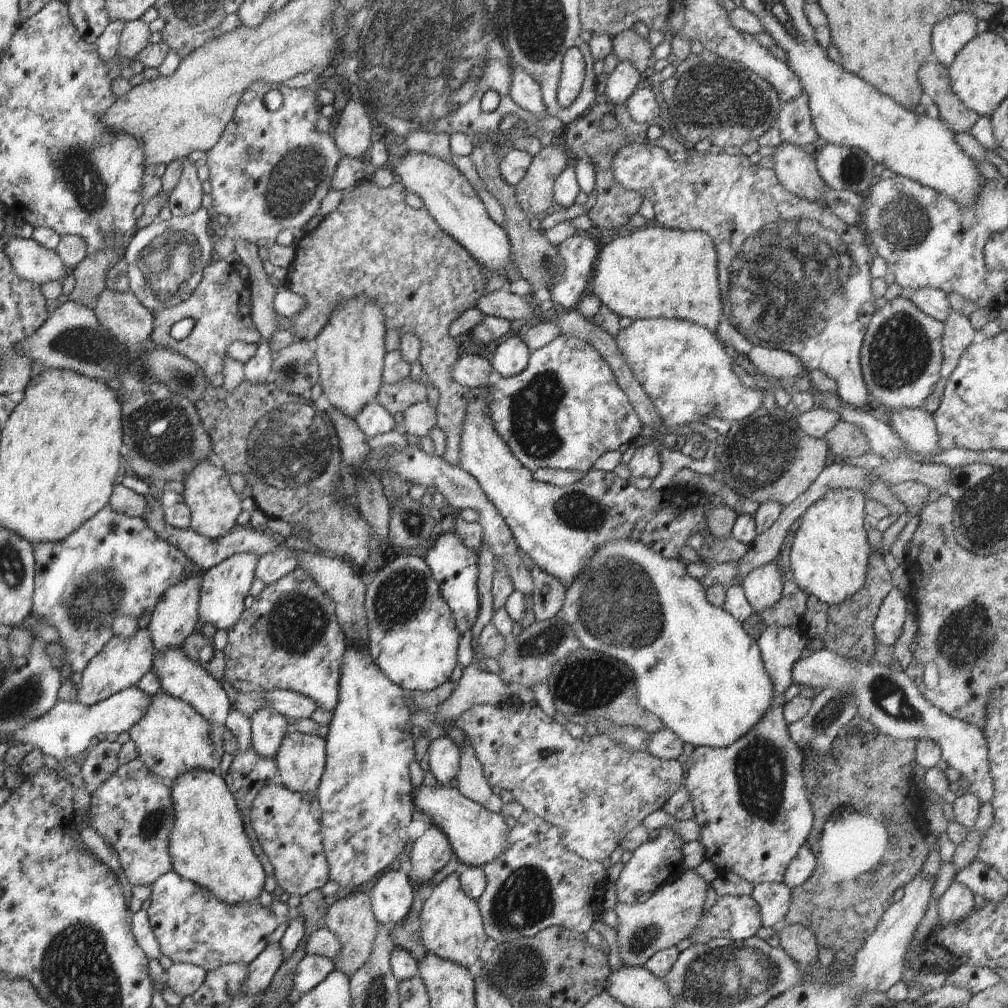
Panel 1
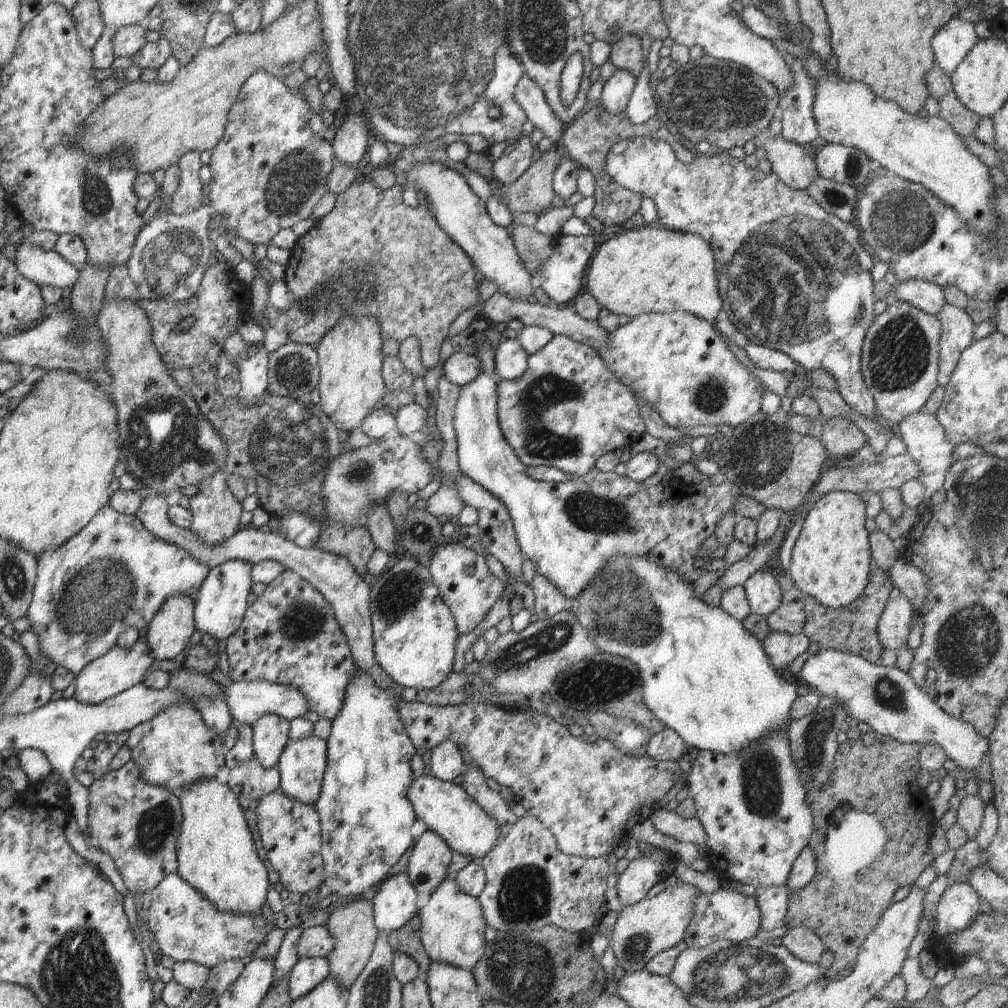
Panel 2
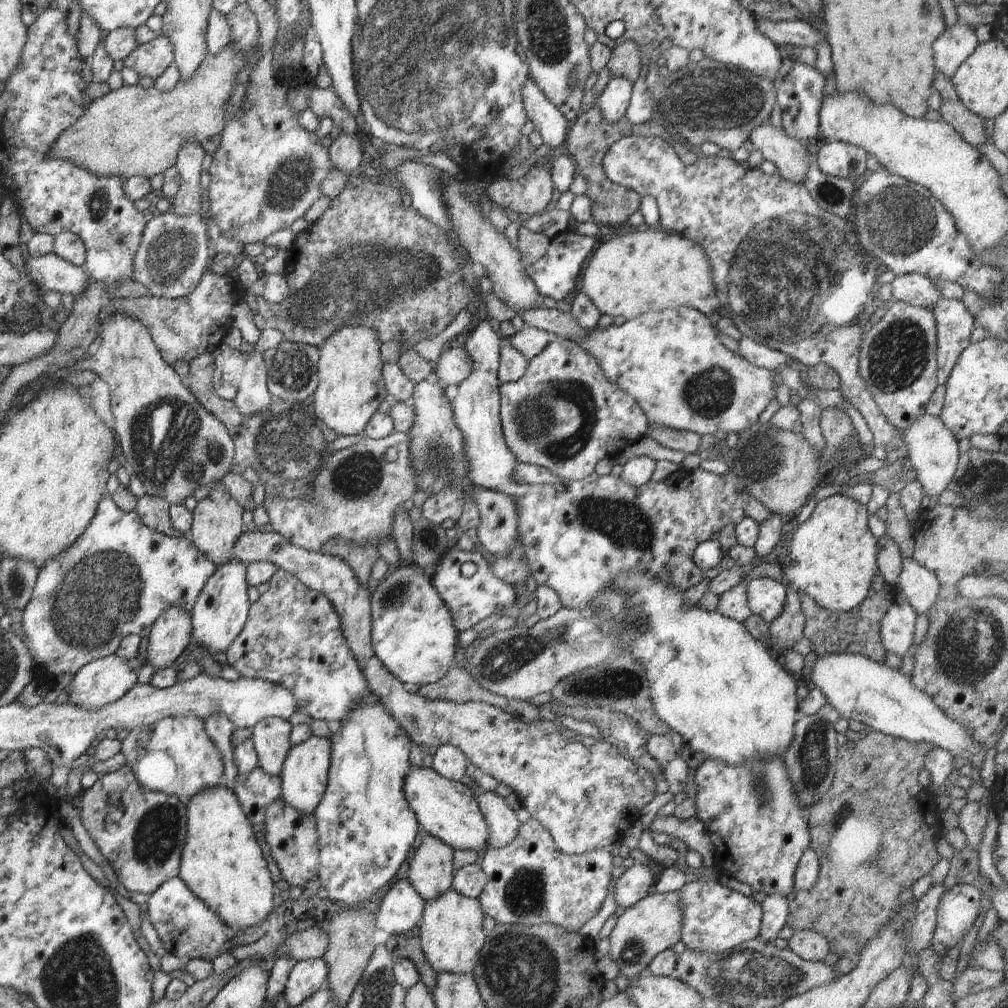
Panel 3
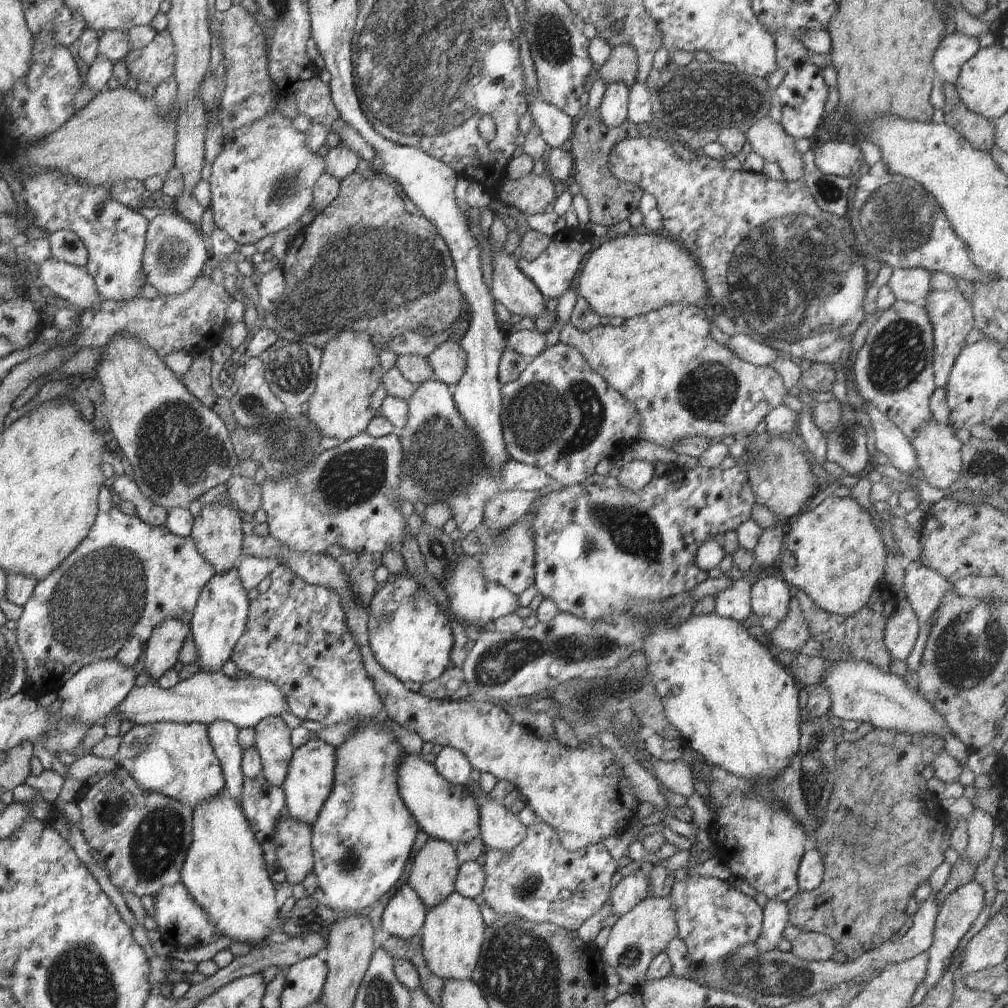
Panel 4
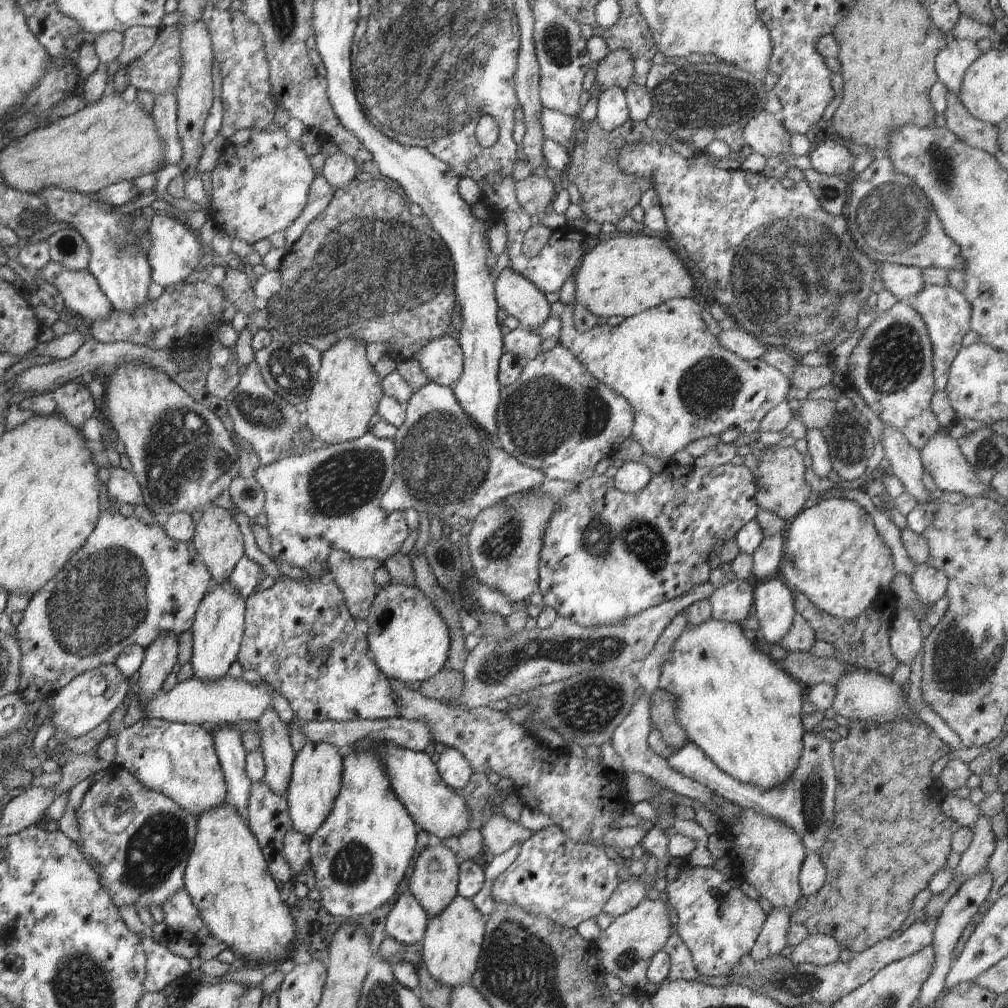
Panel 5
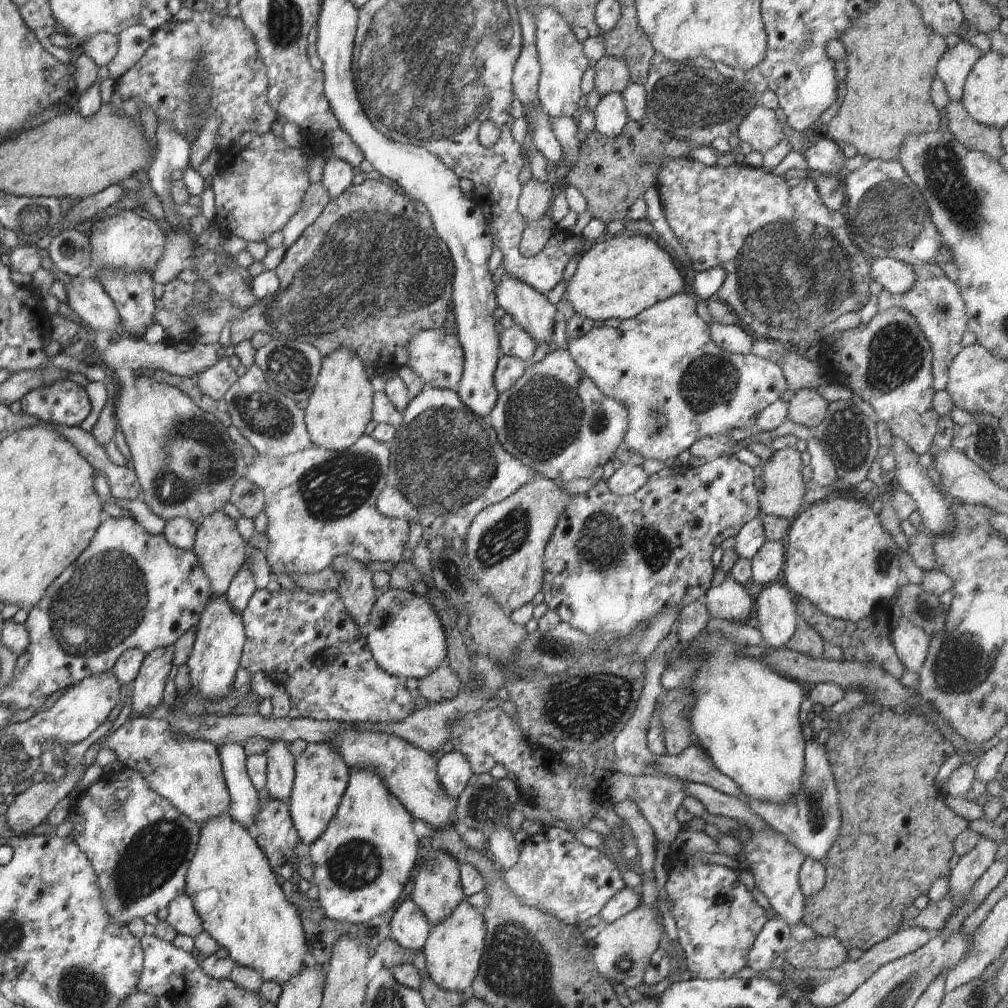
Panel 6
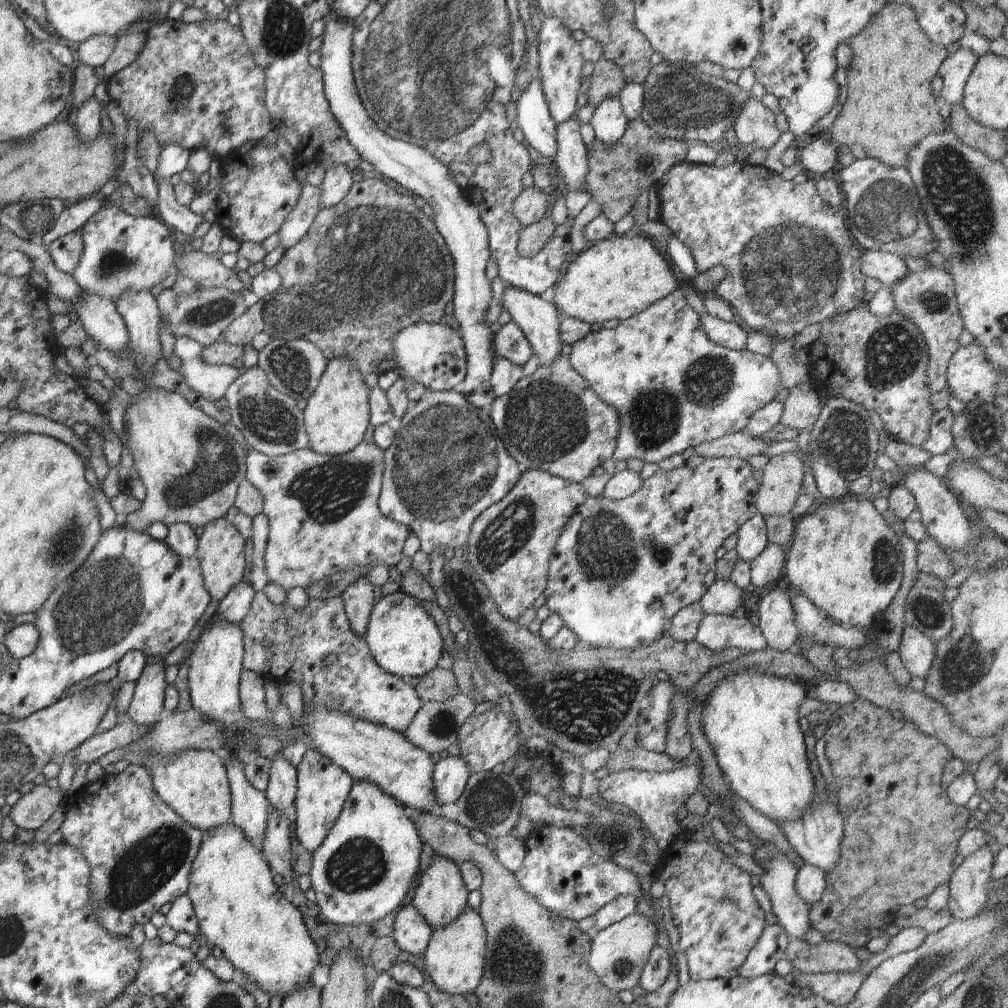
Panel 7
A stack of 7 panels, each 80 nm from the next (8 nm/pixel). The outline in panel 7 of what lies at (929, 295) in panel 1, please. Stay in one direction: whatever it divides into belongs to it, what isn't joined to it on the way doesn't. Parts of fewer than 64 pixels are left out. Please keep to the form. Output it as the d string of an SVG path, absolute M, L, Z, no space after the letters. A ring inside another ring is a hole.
M863 251L861 269L867 277L880 280L886 287L893 287L909 273L901 258L884 251Z

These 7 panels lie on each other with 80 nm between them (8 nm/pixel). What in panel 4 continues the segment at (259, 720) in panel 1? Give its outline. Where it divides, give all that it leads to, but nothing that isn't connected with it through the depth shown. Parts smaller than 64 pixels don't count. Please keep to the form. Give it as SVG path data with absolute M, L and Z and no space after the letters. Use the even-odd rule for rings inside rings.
M268 717L254 728L254 748L261 756L263 775L274 786L281 787L286 778L288 763L294 754L291 729L282 717Z

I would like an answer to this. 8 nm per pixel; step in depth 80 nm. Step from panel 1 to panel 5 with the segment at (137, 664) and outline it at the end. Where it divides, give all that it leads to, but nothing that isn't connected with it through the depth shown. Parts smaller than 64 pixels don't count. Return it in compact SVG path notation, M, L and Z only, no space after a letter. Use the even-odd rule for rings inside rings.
M115 664L100 665L84 671L54 694L51 706L54 707L52 724L57 731L70 734L72 738L84 736L89 730L106 721L112 712L130 694L128 677L123 675Z

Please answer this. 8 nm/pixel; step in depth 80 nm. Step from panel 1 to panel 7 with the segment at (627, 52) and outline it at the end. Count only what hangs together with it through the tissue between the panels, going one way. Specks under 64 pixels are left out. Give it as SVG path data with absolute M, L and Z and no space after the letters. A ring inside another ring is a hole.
M602 58L594 65L588 103L598 106L604 99L618 96L626 85L622 69L615 62Z

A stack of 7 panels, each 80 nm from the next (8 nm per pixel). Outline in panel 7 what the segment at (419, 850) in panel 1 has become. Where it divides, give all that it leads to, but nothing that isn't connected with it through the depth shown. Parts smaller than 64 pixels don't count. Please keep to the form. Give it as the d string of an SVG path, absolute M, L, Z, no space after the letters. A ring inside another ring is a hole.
M434 854L432 863L424 870L419 879L420 884L418 884L418 888L416 888L416 893L414 894L414 898L412 898L411 904L415 906L415 909L418 910L433 929L439 929L452 924L452 922L459 917L459 914L467 907L466 902L469 890L464 884L458 866L459 863L438 854Z

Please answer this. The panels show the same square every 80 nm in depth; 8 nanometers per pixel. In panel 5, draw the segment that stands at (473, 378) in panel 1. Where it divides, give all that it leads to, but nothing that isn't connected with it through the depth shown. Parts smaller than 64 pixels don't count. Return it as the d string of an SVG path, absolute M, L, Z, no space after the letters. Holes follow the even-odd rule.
M449 335L432 339L416 354L429 380L451 388L463 373L463 350Z

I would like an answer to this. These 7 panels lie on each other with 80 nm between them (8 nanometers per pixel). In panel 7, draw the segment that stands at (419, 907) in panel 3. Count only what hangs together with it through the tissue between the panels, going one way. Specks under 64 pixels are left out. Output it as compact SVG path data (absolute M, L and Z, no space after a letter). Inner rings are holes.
M411 903L399 909L391 936L398 946L410 954L422 955L428 946L433 928Z

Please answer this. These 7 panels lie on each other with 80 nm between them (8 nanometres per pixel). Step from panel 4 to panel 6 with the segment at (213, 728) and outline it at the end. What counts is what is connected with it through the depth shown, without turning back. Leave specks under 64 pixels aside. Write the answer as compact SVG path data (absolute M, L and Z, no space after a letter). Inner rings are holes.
M228 741L218 747L226 788L229 792L228 813L241 825L253 823L261 792L255 789L248 778L242 742Z

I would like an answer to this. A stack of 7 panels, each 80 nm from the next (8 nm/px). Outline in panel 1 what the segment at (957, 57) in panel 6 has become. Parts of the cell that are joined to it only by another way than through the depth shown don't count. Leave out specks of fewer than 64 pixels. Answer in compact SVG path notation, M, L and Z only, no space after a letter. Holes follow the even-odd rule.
M962 11L934 25L931 32L933 57L948 68L957 54L977 34L977 18L970 11Z

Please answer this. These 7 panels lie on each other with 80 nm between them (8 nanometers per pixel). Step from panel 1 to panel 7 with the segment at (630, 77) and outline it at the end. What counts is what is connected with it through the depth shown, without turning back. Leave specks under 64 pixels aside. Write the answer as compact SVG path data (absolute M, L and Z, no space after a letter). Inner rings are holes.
M614 97L604 99L596 106L590 122L596 139L606 142L606 144L614 144L622 138L628 121L621 102Z

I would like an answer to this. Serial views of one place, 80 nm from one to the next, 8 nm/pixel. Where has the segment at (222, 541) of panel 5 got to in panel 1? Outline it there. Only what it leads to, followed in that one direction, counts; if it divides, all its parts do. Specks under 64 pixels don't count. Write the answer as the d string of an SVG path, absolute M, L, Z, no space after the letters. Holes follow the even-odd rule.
M208 458L200 461L191 473L179 479L184 484L182 502L188 505L191 512L190 530L214 540L234 529L238 515L242 512L242 501L239 494L232 490L229 476L229 472L215 459Z

